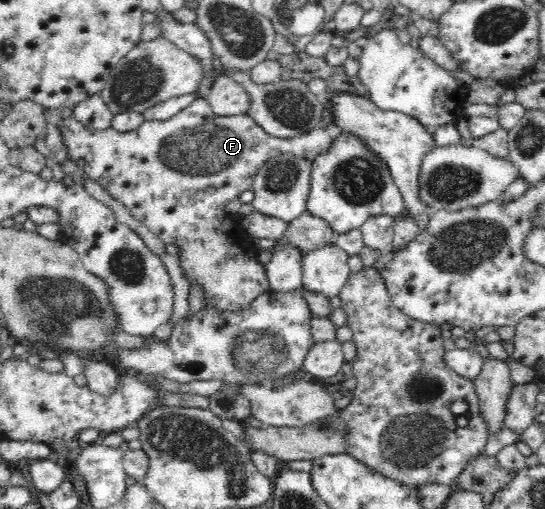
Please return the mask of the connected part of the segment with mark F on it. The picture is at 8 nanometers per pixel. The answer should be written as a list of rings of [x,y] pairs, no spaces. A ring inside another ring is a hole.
[[[197,98],[191,106],[187,106],[185,110],[181,110],[177,116],[168,118],[167,120],[152,120],[152,121],[143,121],[139,128],[133,129],[129,132],[119,132],[113,127],[106,129],[93,129],[87,127],[73,118],[62,118],[58,124],[58,130],[61,131],[61,136],[63,142],[68,146],[68,155],[70,160],[73,160],[77,166],[82,169],[91,180],[98,182],[105,190],[108,190],[110,195],[126,206],[127,210],[137,219],[143,222],[145,226],[151,230],[151,232],[157,234],[161,241],[165,245],[173,245],[178,248],[176,253],[179,256],[179,265],[182,267],[183,272],[188,277],[188,280],[191,283],[201,283],[203,287],[203,299],[205,299],[205,307],[213,307],[215,311],[224,311],[229,309],[229,311],[237,312],[245,307],[248,307],[248,304],[251,304],[257,296],[261,296],[263,293],[266,293],[270,290],[270,282],[268,281],[268,276],[266,275],[266,268],[263,265],[265,261],[264,253],[256,246],[252,245],[250,248],[243,248],[246,240],[246,237],[237,236],[235,238],[235,231],[233,226],[227,226],[227,223],[230,221],[227,218],[228,213],[225,211],[225,205],[234,198],[238,198],[239,194],[245,192],[245,190],[251,190],[252,184],[257,174],[257,171],[264,165],[266,160],[270,158],[275,158],[279,153],[293,153],[297,157],[303,159],[309,159],[309,161],[314,161],[318,154],[328,151],[330,144],[332,143],[333,138],[331,134],[328,134],[325,129],[322,127],[315,128],[311,132],[306,132],[305,134],[294,136],[293,138],[277,138],[267,134],[261,125],[258,125],[249,115],[233,115],[233,116],[217,116],[212,112],[211,106],[206,99]]]

